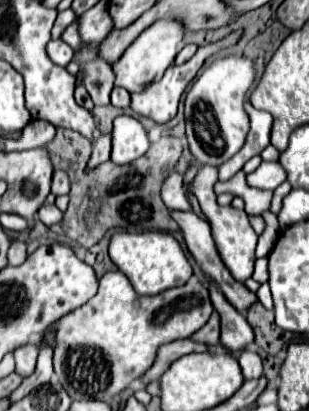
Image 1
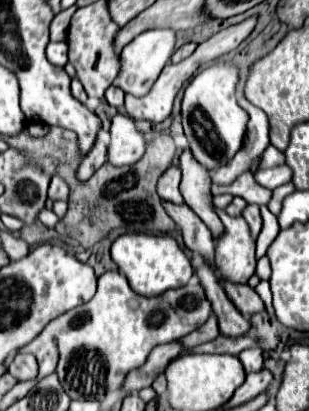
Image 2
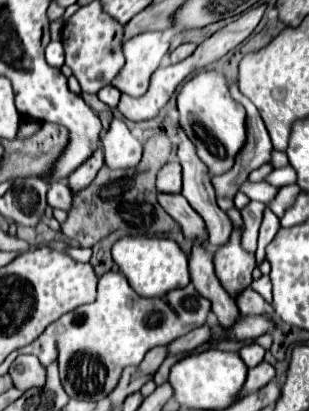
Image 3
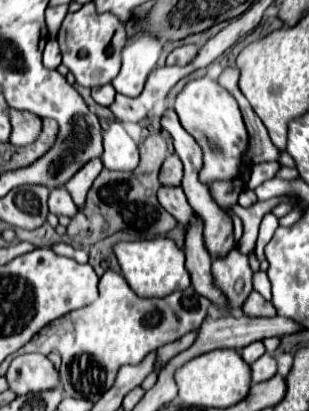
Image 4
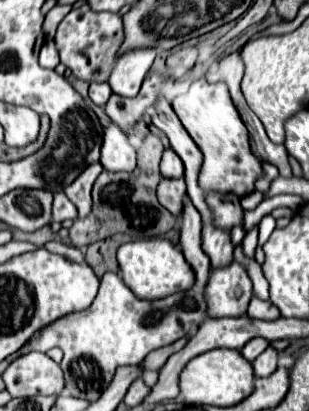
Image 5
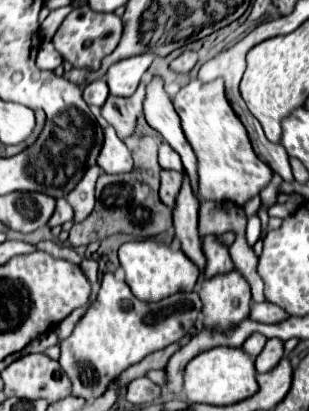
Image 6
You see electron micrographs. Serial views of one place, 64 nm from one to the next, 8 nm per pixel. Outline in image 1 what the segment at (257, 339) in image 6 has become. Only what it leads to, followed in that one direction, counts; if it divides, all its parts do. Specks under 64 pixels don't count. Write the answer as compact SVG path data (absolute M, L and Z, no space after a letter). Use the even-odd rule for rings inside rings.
M244 350L238 354L238 362L242 366L244 378L250 380L254 376L262 376L262 358L254 350Z

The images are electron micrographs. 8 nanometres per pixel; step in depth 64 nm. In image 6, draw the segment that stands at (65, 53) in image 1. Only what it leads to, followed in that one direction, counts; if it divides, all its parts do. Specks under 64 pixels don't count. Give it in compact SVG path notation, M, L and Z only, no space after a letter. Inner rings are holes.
M44 42L38 50L36 64L40 70L56 70L62 64L62 56L60 56L60 52L56 52L52 42Z

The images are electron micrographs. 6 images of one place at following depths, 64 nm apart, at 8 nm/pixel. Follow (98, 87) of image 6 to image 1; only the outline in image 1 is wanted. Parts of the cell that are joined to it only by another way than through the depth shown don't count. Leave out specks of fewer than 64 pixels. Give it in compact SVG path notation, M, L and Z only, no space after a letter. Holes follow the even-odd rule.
M112 88L110 92L110 102L116 108L128 108L130 106L130 94L124 88Z

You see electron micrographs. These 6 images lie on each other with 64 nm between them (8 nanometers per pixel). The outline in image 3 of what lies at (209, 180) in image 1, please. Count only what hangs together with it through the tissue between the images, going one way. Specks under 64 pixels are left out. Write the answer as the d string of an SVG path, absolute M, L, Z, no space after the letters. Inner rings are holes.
M234 230L230 236L230 244L226 244L214 252L216 276L232 298L238 298L250 286L252 270L256 268L254 254L248 254L240 246L240 236L242 236L242 232Z

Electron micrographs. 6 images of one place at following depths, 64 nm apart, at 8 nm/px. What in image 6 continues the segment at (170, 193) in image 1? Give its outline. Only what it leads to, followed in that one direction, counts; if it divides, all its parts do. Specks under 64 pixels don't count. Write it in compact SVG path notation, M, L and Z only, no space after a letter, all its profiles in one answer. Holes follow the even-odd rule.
M160 142L160 146L158 146L158 162L160 162L162 168L172 168L176 172L182 172L184 170L178 152L172 150L166 142Z

